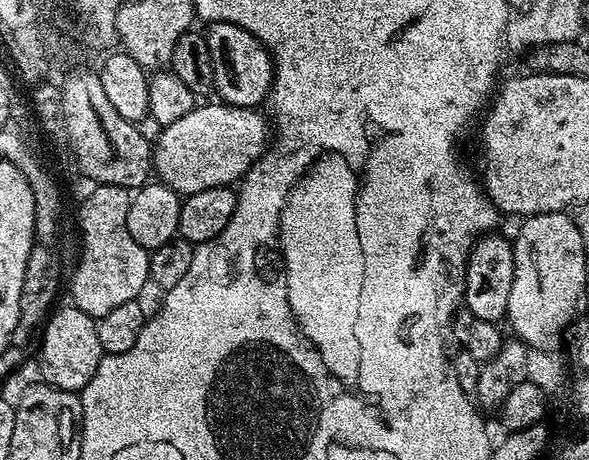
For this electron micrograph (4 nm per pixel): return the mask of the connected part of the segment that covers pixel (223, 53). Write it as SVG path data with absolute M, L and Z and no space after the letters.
M213 21L207 26L210 63L214 67L214 93L225 105L256 109L267 102L272 91L274 66L266 46L250 31L229 21Z

